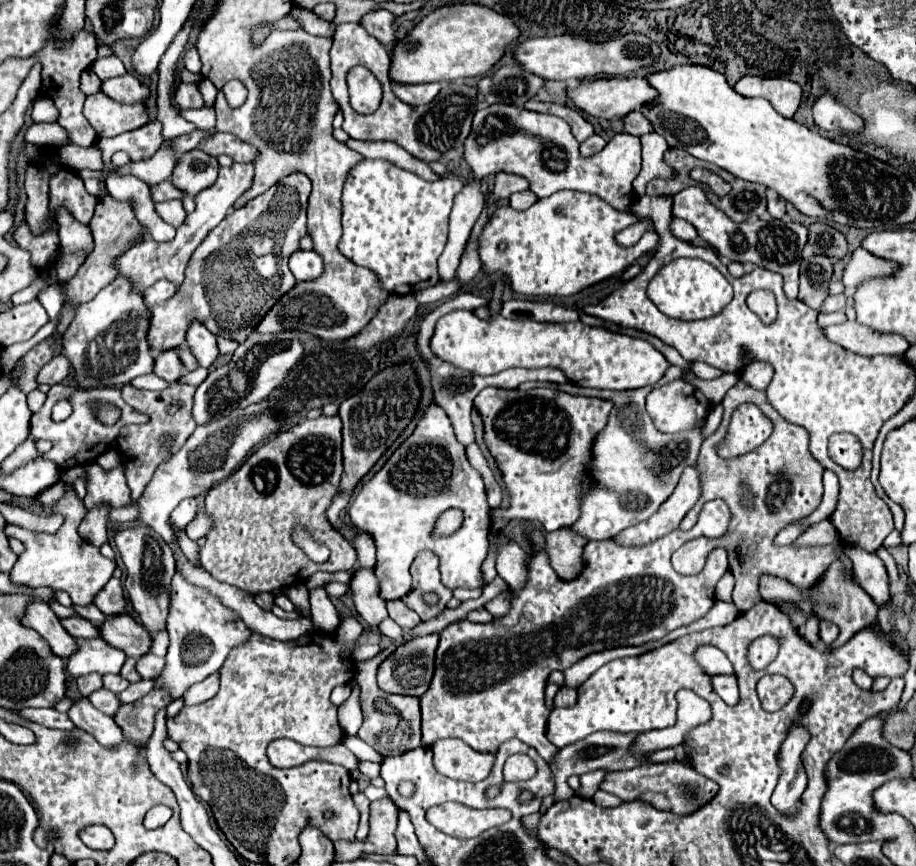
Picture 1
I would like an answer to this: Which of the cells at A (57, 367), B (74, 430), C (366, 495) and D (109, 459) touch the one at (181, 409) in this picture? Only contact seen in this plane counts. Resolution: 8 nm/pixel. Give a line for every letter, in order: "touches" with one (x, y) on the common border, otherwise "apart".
A: apart
B: touches (135, 411)
C: apart
D: touches (118, 453)

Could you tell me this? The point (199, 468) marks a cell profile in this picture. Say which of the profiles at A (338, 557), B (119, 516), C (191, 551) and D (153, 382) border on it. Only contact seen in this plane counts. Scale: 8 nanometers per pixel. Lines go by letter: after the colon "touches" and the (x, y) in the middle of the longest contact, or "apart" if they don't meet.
A: touches (226, 477)
B: touches (139, 512)
C: touches (174, 534)
D: apart

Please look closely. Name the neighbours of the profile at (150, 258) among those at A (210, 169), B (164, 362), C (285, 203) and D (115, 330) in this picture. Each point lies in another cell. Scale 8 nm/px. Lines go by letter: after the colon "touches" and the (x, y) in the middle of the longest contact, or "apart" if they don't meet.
A: touches (210, 185)
B: apart
C: touches (199, 244)
D: touches (130, 284)

